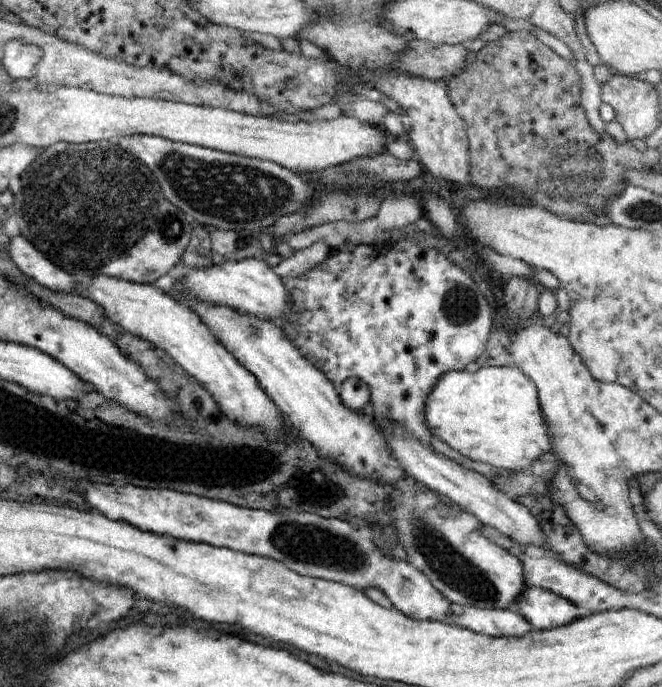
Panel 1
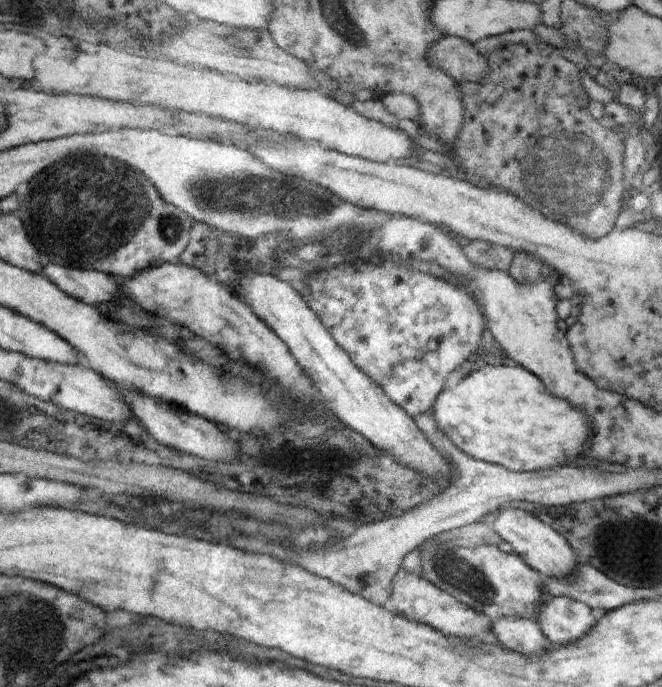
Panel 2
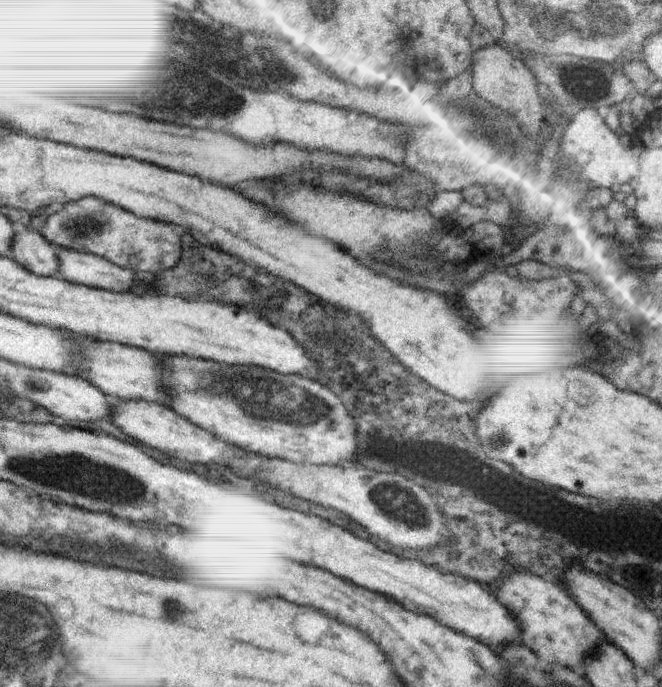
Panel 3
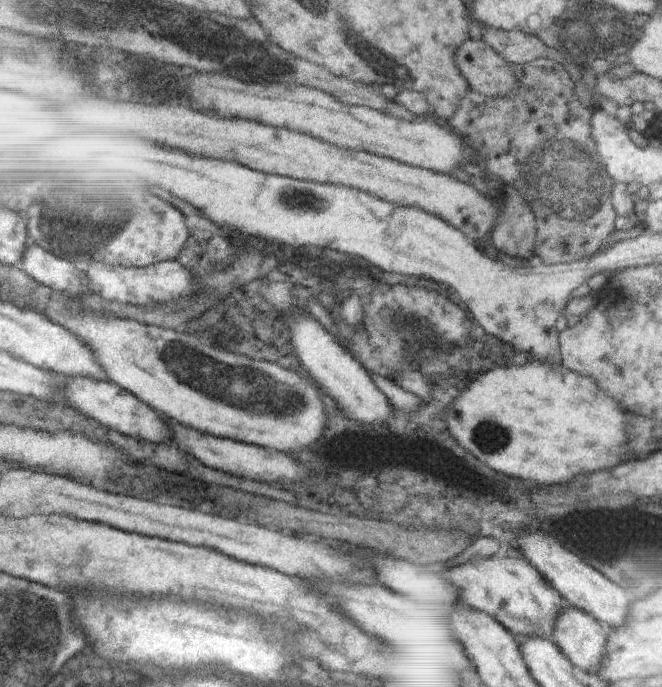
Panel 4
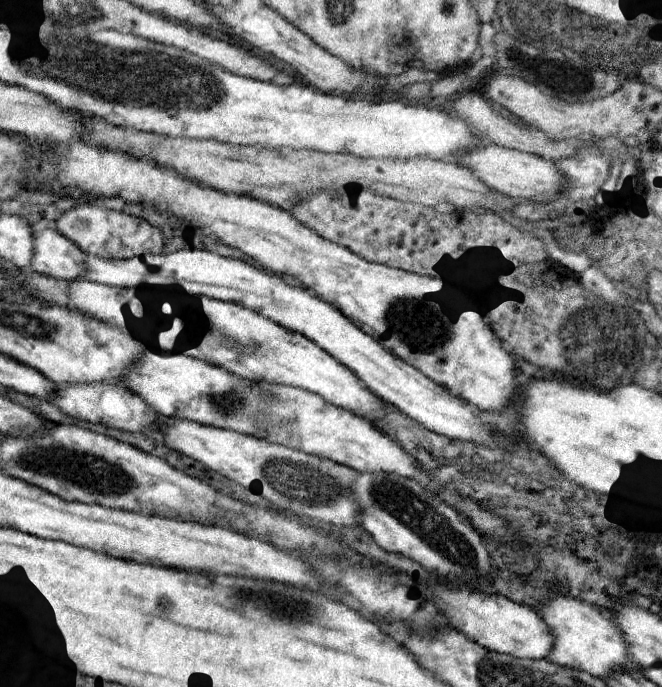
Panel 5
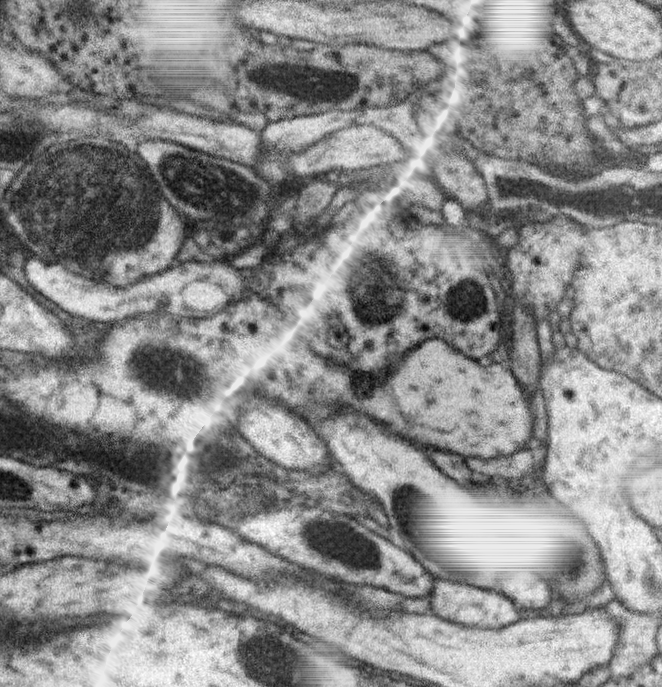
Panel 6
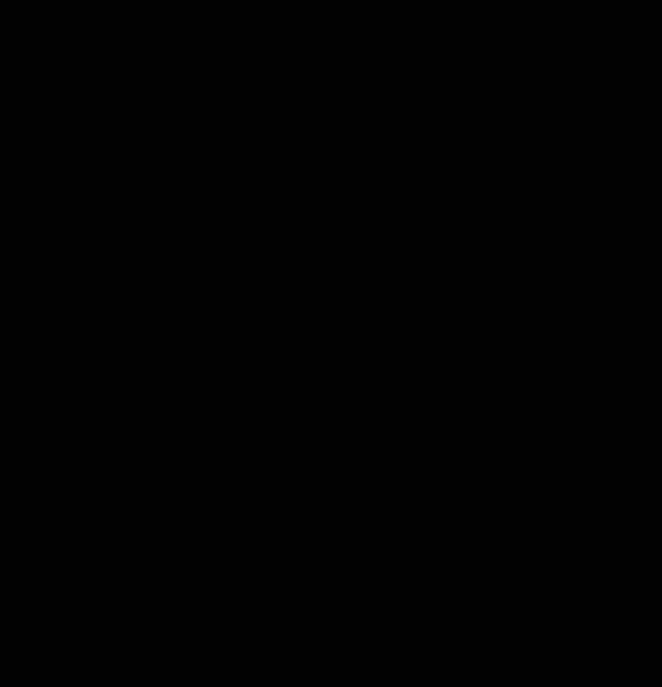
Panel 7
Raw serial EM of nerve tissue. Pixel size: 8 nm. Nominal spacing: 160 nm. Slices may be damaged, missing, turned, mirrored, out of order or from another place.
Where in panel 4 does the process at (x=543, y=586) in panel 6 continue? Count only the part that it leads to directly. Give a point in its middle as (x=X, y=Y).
(x=582, y=639)

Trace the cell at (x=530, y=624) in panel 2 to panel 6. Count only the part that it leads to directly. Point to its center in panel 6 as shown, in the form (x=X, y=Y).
(x=462, y=604)

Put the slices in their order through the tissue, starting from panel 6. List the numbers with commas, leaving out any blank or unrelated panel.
6, 1, 2, 4, 3, 5

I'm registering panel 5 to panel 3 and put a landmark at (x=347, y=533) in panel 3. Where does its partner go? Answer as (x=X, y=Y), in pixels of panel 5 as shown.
(x=341, y=528)

